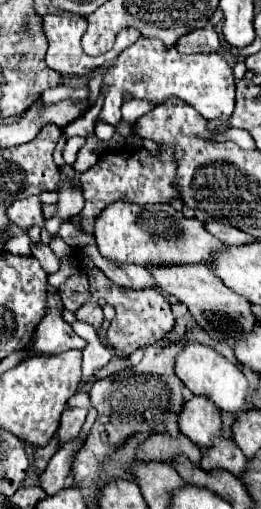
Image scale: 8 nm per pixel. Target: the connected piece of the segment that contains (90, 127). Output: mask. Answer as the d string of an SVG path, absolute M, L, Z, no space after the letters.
M101 91L94 105L85 113L83 117L63 128L67 139L73 136L86 138L94 134L95 121L98 119L98 114L102 108L102 102L104 102L104 92Z

